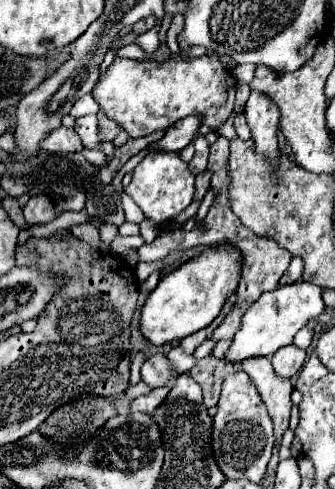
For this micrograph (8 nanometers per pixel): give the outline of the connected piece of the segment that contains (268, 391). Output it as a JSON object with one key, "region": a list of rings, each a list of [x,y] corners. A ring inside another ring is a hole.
{"region":[[[253,357],[251,361],[243,361],[241,369],[251,377],[263,403],[267,405],[269,417],[273,421],[275,445],[279,445],[283,433],[289,427],[291,391],[293,391],[291,381],[279,381],[279,377],[275,377],[269,357]]]}

